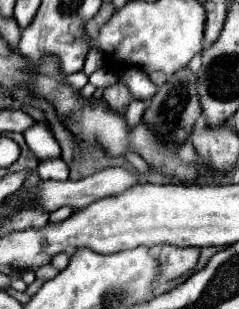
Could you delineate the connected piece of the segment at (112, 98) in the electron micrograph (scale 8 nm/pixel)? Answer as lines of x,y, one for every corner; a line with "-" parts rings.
116,82
108,90
104,90
104,100
110,108
114,108
118,112
126,112
126,106
132,100
132,96
130,96
130,90
126,88
124,82

